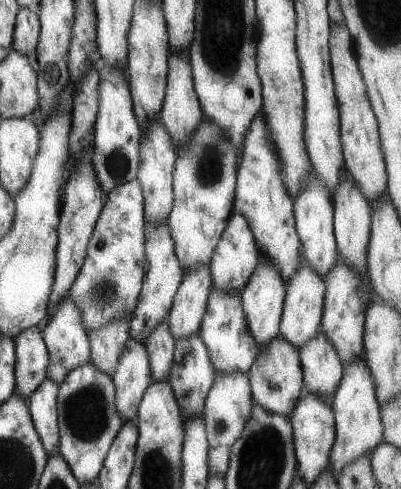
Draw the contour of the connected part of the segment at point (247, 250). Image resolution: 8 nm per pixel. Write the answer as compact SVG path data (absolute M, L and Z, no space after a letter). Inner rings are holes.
M231 213L224 223L217 245L213 248L208 268L212 277L212 288L224 293L234 293L243 289L252 268L258 262L258 249L253 234L248 228L247 220L239 214Z

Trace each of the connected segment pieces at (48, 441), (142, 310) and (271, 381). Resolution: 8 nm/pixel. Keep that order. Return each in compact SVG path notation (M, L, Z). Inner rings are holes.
M47 376L28 397L28 412L47 456L58 454L57 384Z
M149 221L144 222L144 254L145 265L141 287L138 293L137 305L130 313L128 336L141 341L149 331L161 320L167 318L173 296L182 280L181 266L175 255L174 241L171 239L167 223L152 225Z
M281 334L276 335L258 346L258 352L246 374L253 402L261 405L264 410L278 413L283 417L288 418L291 415L295 399L298 398L303 386L302 367L297 348L293 347Z

